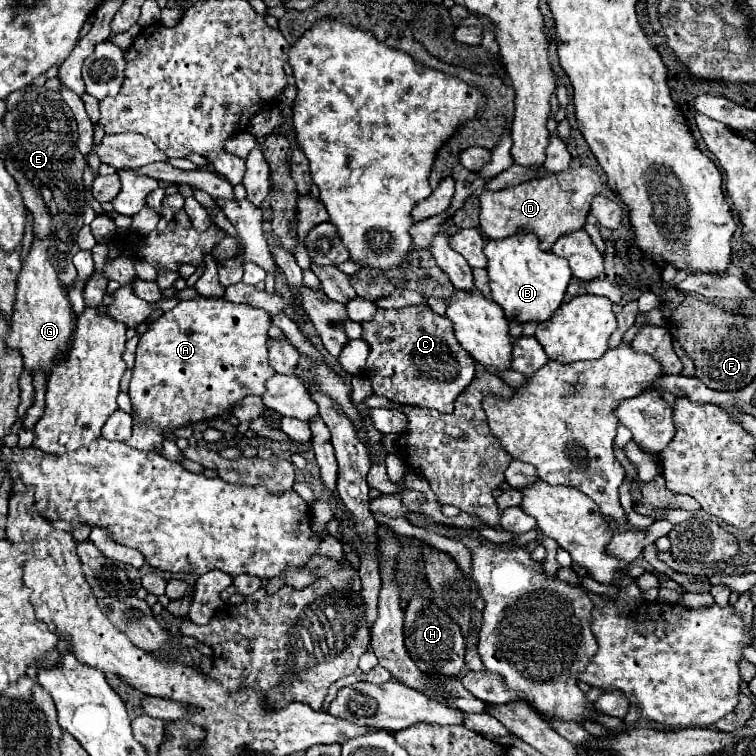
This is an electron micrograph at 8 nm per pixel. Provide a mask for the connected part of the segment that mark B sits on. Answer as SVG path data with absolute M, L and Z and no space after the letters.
M516 233L504 239L490 239L484 247L488 257L488 277L492 289L492 301L496 301L504 311L506 319L520 323L526 321L546 321L560 307L566 287L572 279L568 261L552 251L544 251L540 241L532 233Z

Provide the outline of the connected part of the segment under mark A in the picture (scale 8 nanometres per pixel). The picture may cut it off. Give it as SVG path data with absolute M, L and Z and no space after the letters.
M190 299L182 301L162 317L152 321L150 329L140 337L136 349L134 375L130 381L130 399L134 409L132 437L124 441L138 451L158 453L166 441L166 433L174 433L186 425L212 421L232 411L248 395L264 395L264 383L276 375L268 363L268 343L272 321L266 311L248 307L246 303L232 303L228 299Z

